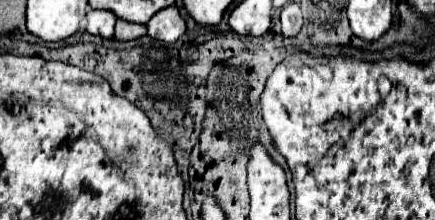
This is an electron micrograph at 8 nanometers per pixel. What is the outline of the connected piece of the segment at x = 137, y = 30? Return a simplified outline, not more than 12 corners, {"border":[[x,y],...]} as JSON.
{"border":[[116,21],[114,39],[138,39],[146,25]]}

